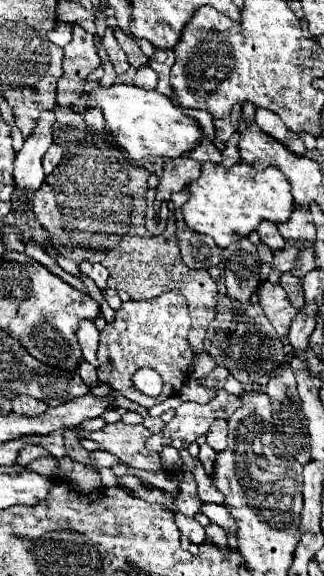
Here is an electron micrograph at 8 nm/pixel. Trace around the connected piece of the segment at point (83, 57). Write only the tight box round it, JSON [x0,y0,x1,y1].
[58,24,100,106]

